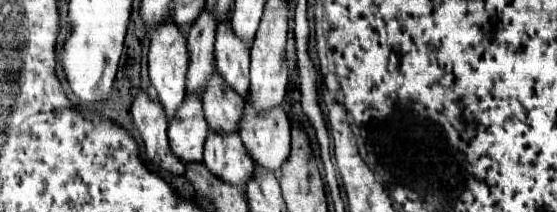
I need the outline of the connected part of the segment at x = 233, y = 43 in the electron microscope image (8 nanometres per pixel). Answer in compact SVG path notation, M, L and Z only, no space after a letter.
M227 23L217 27L217 41L215 41L215 69L225 79L225 83L247 97L249 87L249 51L235 39L235 33Z

